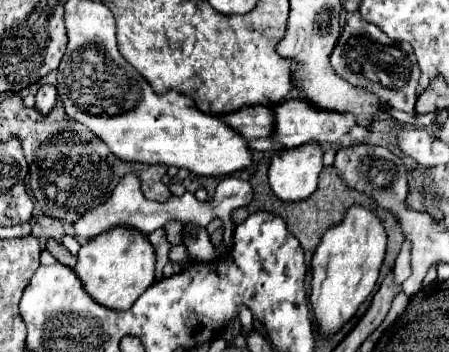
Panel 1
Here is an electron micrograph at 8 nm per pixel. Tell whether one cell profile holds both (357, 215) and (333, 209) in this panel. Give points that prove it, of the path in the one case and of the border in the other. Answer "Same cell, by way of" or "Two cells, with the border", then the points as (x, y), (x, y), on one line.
Two cells, with the border (308, 263), (311, 262), (312, 255), (320, 244), (323, 234), (334, 225), (340, 224), (347, 210), (352, 205), (363, 205), (370, 209)

